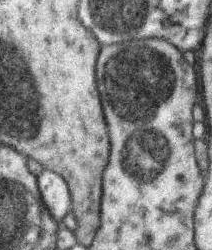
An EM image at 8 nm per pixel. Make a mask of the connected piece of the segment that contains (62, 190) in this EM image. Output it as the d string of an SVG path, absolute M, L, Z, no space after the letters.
M43 171L39 174L41 196L48 211L57 222L73 211L71 186L59 173Z

